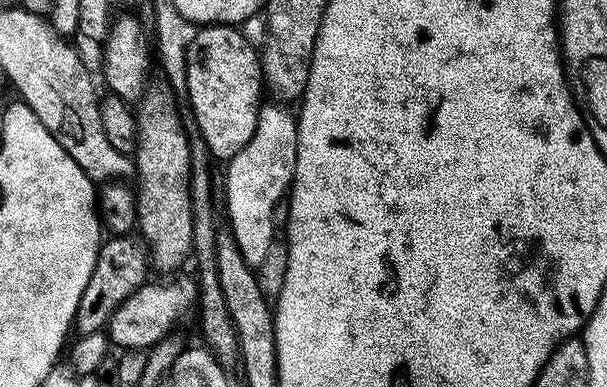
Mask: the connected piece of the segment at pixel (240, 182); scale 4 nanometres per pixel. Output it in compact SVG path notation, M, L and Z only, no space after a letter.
M260 104L257 115L257 127L253 131L253 139L237 151L231 160L226 162L227 169L227 221L231 224L231 233L235 236L235 245L247 265L263 265L271 253L271 244L275 241L275 208L279 200L284 200L289 186L295 176L297 163L297 139L299 126L294 112L282 109L279 105Z

